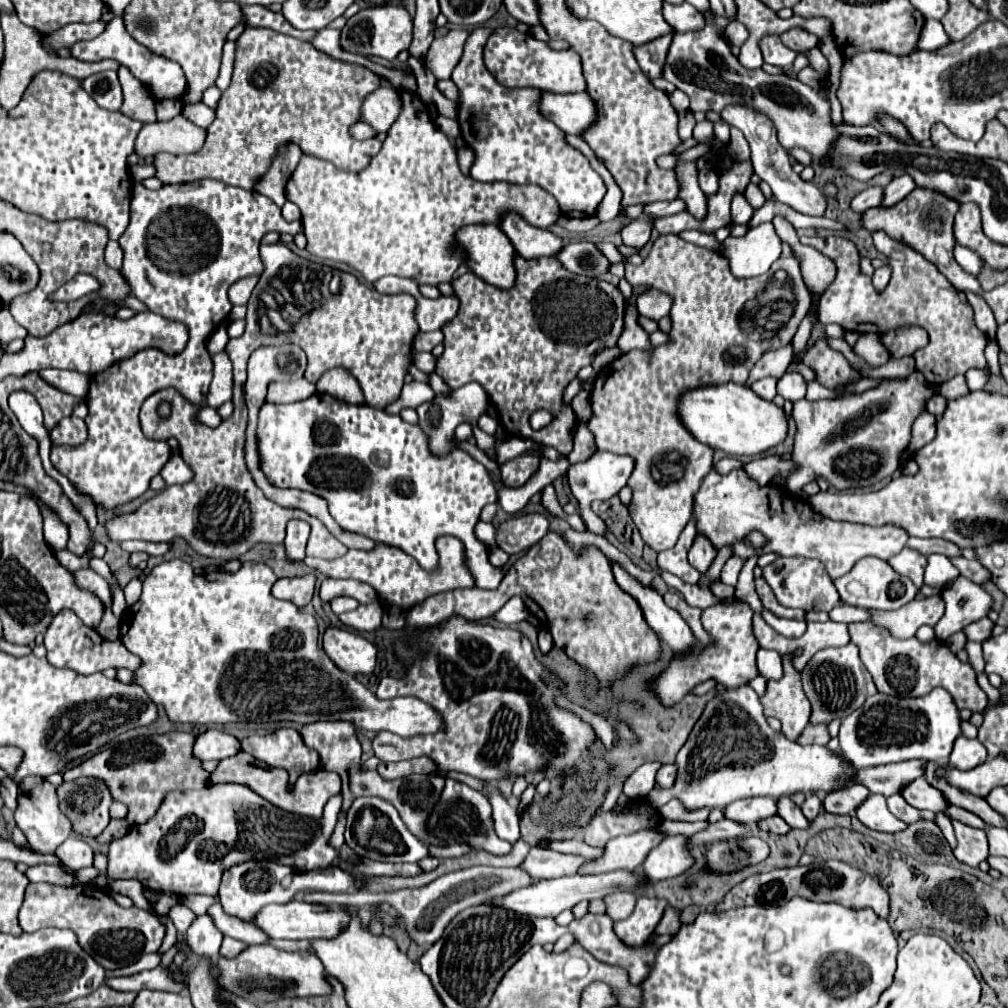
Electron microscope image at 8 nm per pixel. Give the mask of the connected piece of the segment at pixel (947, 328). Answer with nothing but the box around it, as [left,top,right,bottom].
[801,234,985,386]

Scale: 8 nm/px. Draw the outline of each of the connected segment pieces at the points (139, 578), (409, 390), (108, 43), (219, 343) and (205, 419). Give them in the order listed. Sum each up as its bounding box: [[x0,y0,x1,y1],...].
[[123,574,143,606],[385,382,435,414],[71,16,187,100],[207,324,229,354],[199,406,221,428]]

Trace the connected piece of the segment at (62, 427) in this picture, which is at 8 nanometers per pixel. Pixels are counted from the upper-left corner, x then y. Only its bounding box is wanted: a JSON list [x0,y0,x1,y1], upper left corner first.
[49,415,88,446]

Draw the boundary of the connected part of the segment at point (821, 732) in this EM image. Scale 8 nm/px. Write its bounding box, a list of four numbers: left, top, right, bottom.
[799,724,831,746]

